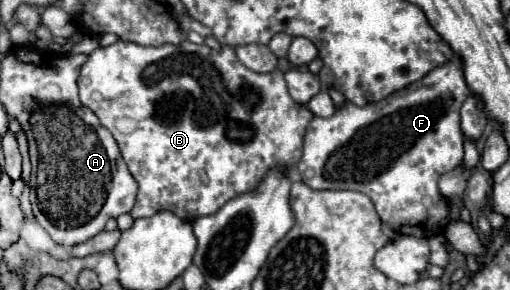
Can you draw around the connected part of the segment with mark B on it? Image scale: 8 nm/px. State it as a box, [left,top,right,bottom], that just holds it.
[78,40,314,220]

